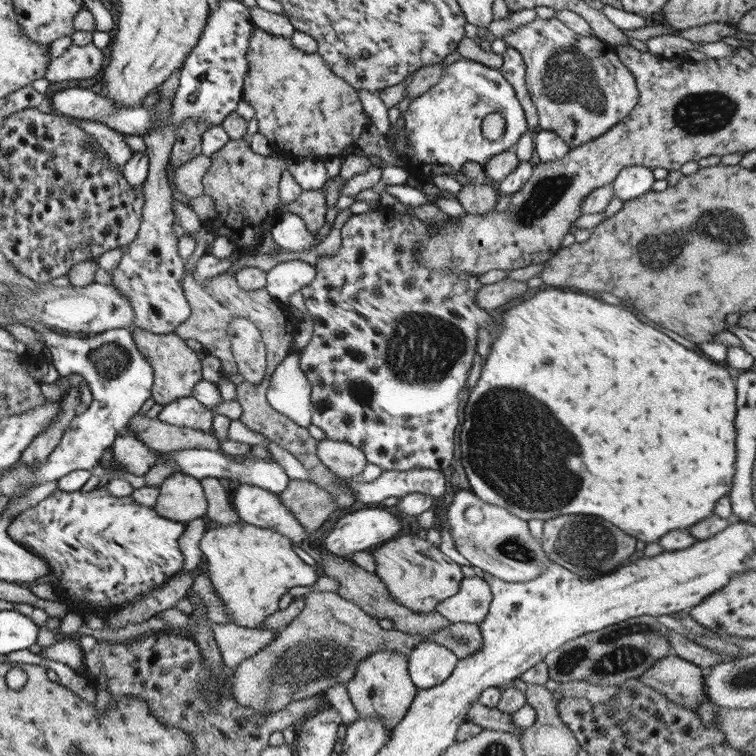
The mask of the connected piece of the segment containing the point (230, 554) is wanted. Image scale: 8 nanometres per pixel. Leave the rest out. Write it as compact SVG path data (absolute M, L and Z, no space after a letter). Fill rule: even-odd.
M238 523L221 526L211 525L209 529L204 533L204 536L200 539L199 547L202 549L204 556L206 556L208 560L206 562L206 566L208 566L208 580L210 580L213 584L217 595L221 598L221 602L225 604L225 611L229 614L229 622L232 622L238 626L243 626L251 629L264 629L265 626L263 625L263 620L267 616L270 616L271 614L274 614L279 610L278 601L280 600L280 598L282 598L282 596L284 596L284 594L288 593L288 590L290 590L290 588L294 588L294 586L310 586L319 579L315 567L306 564L296 554L296 551L294 550L293 540L290 540L288 537L280 534L276 529L260 528L248 523Z

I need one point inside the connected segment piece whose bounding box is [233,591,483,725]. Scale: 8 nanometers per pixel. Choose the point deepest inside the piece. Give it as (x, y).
(321, 647)

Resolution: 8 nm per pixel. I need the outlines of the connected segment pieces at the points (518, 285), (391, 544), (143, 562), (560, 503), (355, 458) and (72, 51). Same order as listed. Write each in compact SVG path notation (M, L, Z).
M510 278L502 279L494 284L482 285L476 294L476 305L489 312L522 296L529 288L524 281Z
M408 533L394 537L378 545L370 553L376 562L374 574L385 584L393 599L417 613L436 611L436 604L454 596L464 580L460 564L442 554L428 539L422 539L418 535Z
M101 483L74 492L56 489L36 506L16 515L7 528L9 538L17 545L39 556L54 574L53 587L78 604L80 616L114 612L135 602L137 596L149 594L183 570L184 555L178 541L183 535L185 523L160 516L153 507L134 502L128 496L114 496Z
M546 288L530 300L512 306L502 314L502 330L493 337L490 354L482 368L480 379L471 390L464 409L464 426L460 434L463 466L472 492L488 506L505 508L528 521L547 521L555 516L596 514L616 524L626 534L656 542L670 530L688 528L714 514L716 502L730 492L736 458L735 418L737 388L727 370L699 352L690 352L674 342L664 332L640 322L632 312L606 304L577 290Z
M331 439L318 441L317 455L328 470L344 479L356 479L369 463L359 448Z
M73 43L48 65L45 78L50 82L94 79L102 73L106 51L92 43L76 46Z

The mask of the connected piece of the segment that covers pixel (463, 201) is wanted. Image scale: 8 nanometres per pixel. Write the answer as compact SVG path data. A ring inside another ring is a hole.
M466 183L454 196L468 214L489 213L497 201L497 188L489 184Z

